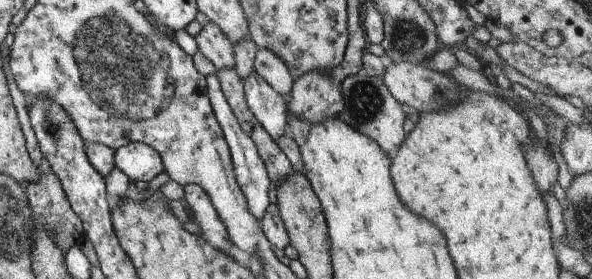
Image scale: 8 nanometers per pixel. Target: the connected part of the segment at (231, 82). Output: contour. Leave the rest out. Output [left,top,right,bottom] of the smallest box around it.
[215,67,253,122]

